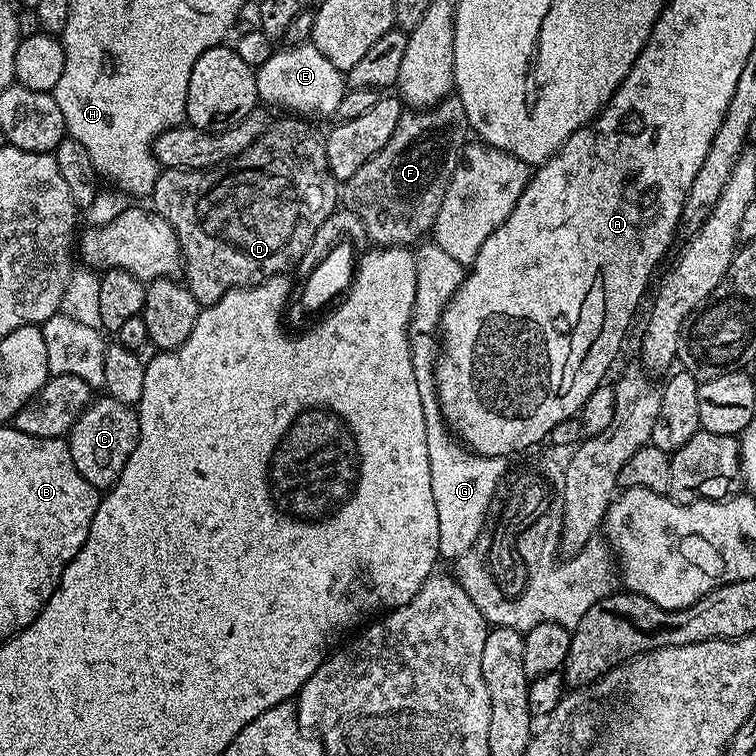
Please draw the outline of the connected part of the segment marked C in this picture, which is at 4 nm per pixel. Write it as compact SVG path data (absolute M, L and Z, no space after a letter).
M107 394L93 399L88 409L74 422L72 431L68 433L68 449L70 458L74 458L74 466L78 466L78 474L90 482L97 490L110 490L122 474L130 454L134 454L134 446L140 437L140 418L135 407L118 402Z

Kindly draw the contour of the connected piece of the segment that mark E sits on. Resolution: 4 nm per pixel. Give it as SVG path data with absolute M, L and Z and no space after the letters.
M311 42L284 46L281 49L281 52L280 49L273 51L272 57L256 69L257 97L265 105L277 104L280 108L289 108L292 111L289 113L300 118L335 117L338 102L342 102L342 94L346 90L345 73L339 72Z

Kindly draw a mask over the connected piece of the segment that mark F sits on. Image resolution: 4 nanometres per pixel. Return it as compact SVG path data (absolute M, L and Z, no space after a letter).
M455 94L433 108L401 111L390 142L386 142L354 178L343 181L343 199L344 196L348 199L347 207L358 217L362 232L373 240L373 245L381 248L412 246L431 233L446 186L466 143L467 122L466 110L462 110L460 97Z

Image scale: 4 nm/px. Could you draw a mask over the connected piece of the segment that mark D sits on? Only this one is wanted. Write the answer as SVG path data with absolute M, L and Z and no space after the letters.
M300 118L288 119L292 120L280 120L277 124L276 121L269 123L268 128L258 138L258 142L254 142L250 146L250 150L238 154L227 164L220 164L217 168L166 168L156 179L156 185L150 197L151 207L176 231L177 242L180 244L180 252L183 256L182 280L190 290L190 294L194 294L194 298L201 306L218 302L228 292L232 292L236 288L253 288L255 284L263 284L272 276L278 276L295 269L302 254L306 254L306 246L310 246L310 238L314 238L318 226L322 226L322 222L326 222L326 218L331 212L337 211L338 181L332 177L332 172L328 168L323 139L312 133L312 128L308 125L311 123Z

